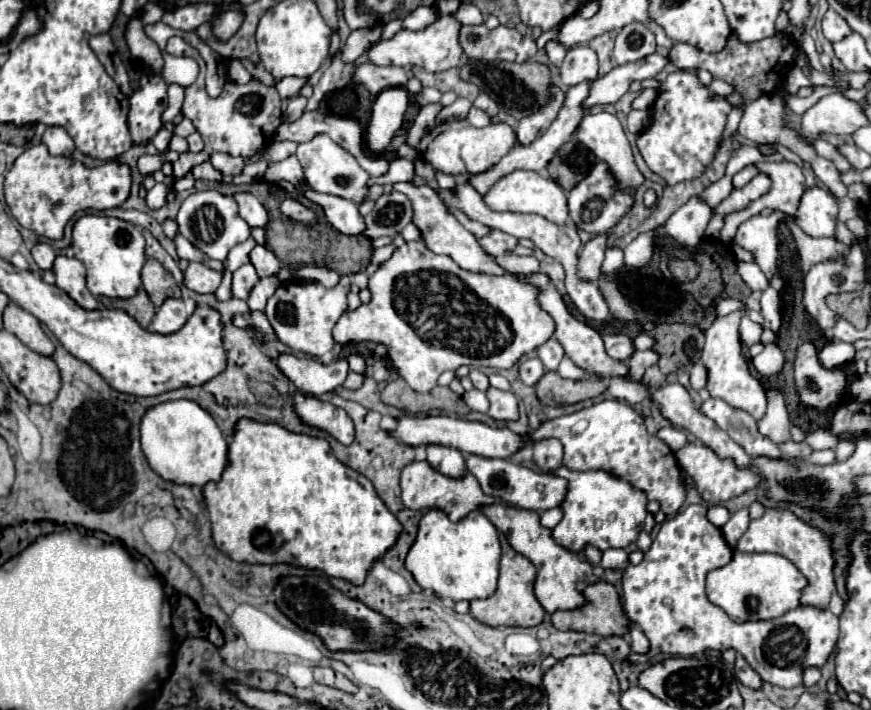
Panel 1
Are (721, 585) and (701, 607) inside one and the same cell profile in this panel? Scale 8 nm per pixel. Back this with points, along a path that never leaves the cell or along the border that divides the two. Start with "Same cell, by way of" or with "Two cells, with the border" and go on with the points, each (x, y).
Two cells, with the border (733, 549), (732, 560), (728, 564), (708, 572), (705, 587), (708, 600), (714, 606), (721, 608), (721, 611), (726, 612), (734, 622), (741, 623)

